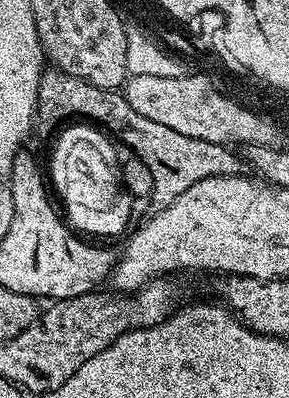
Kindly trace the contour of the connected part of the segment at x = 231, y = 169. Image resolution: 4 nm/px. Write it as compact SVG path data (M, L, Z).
M56 68L46 69L37 85L35 134L45 138L74 120L96 124L106 135L112 136L118 143L123 142L146 166L153 188L149 202L139 202L137 211L134 211L132 221L137 224L154 218L159 211L167 208L167 204L187 192L191 184L199 184L199 180L207 180L211 176L235 176L242 169L240 156L232 154L228 145L183 136L183 132L175 132L175 128L166 128L155 120L147 120L147 116L139 116L139 112L127 104L124 93L95 88L95 84Z

